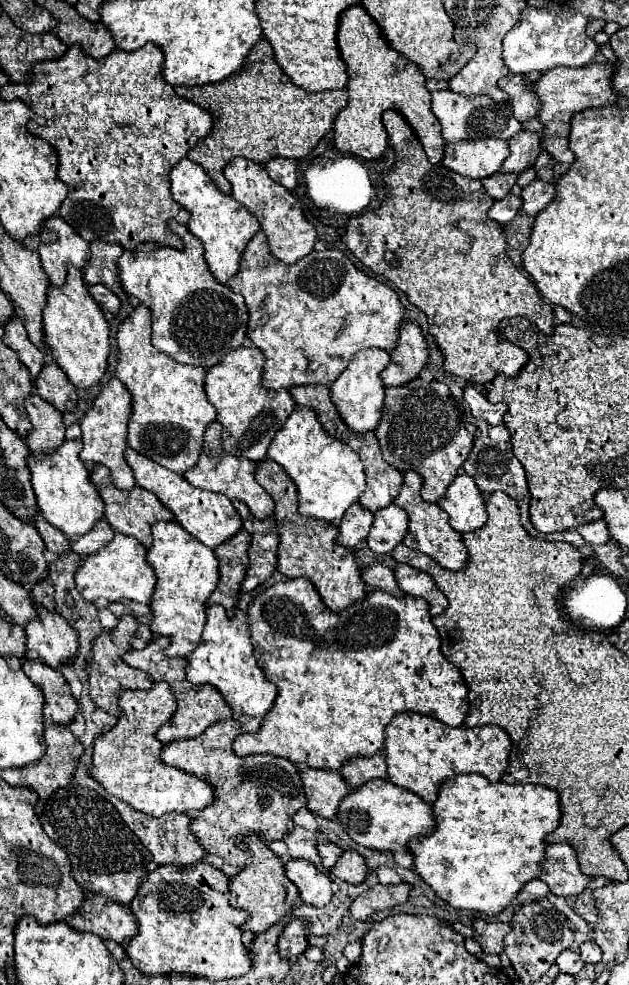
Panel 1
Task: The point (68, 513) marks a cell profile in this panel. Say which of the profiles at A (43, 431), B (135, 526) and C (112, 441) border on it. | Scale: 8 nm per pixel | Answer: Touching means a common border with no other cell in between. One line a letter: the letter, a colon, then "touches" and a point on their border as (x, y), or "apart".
A: touches (48, 454)
B: touches (98, 493)
C: touches (81, 451)

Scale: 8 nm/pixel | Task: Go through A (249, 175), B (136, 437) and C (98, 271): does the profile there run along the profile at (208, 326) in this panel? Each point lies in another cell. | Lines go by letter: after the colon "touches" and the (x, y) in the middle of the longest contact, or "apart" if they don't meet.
A: apart
B: touches (158, 348)
C: touches (118, 278)

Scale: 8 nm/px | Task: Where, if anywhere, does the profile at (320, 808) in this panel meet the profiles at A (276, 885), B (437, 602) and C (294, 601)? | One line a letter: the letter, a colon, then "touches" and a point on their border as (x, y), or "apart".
A: apart
B: apart
C: touches (320, 768)

